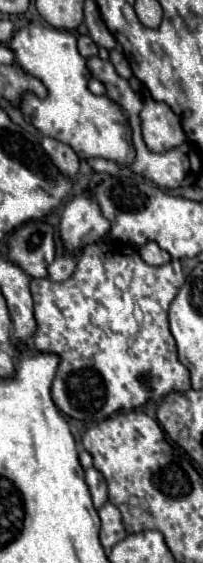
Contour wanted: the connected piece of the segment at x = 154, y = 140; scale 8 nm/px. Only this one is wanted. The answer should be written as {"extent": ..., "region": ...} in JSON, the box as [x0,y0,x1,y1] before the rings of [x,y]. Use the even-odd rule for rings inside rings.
{"extent":[141,99,187,153],"region":[[[145,99],[141,111],[141,129],[147,147],[155,153],[169,151],[185,143],[187,135],[181,127],[181,115],[177,115],[167,103],[157,103],[155,99]]]}

